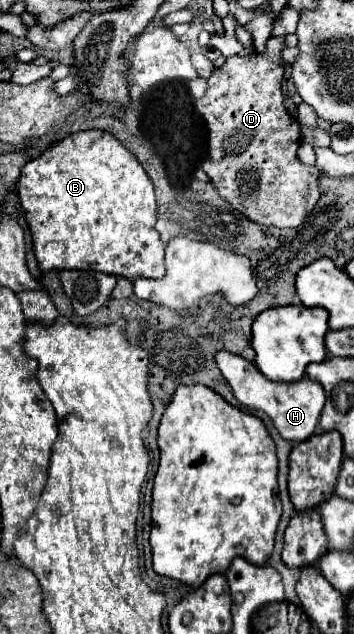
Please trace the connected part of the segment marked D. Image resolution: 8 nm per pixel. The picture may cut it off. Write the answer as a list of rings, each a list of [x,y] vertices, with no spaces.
[[[270,37],[264,55],[226,59],[220,69],[212,71],[208,89],[196,103],[208,127],[204,173],[236,211],[266,227],[298,227],[320,197],[316,167],[300,163],[296,157],[300,125],[288,115],[282,99],[282,49],[284,39]]]

